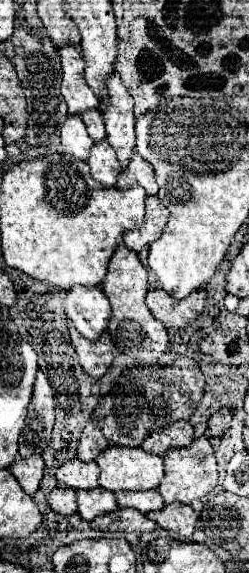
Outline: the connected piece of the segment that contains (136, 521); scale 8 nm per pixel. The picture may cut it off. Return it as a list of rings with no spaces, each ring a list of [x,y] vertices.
[[[118,507],[112,513],[94,517],[90,521],[90,527],[96,531],[100,529],[100,531],[112,531],[112,533],[122,533],[122,531],[148,533],[158,529],[158,525],[154,525],[154,521],[148,519],[146,515],[138,513],[138,509],[126,509],[126,507]]]

